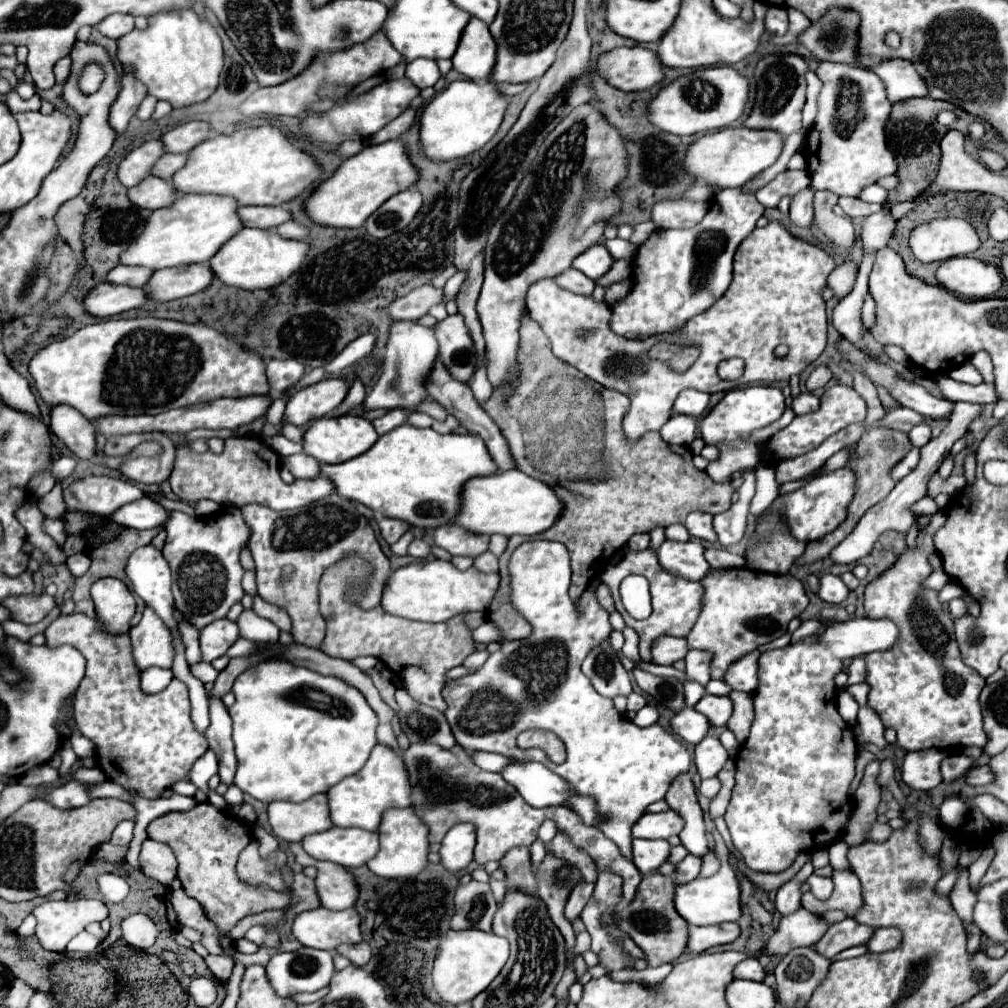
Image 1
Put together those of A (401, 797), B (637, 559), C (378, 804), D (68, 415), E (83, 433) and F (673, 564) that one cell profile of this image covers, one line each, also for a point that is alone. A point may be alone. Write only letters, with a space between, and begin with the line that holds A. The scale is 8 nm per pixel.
A C
B
D E
F

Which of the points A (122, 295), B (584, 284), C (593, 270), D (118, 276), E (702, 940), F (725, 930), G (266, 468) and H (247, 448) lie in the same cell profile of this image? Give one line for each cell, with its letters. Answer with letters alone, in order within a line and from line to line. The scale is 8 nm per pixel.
A
B
C
D
E F
G H

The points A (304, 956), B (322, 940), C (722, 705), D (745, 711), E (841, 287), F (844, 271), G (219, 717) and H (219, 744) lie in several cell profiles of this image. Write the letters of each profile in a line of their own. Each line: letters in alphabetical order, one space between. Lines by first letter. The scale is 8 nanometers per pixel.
A
B
C
D
E F
G H

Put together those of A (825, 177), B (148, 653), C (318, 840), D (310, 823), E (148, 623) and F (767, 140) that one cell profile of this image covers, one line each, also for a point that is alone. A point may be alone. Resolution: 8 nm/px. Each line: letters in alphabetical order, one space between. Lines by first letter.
A
B E
C
D
F

